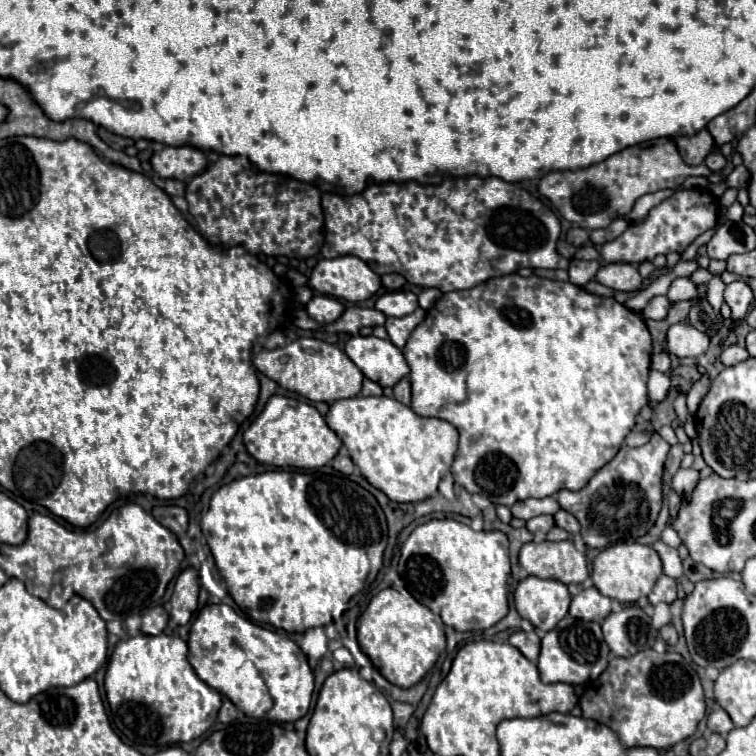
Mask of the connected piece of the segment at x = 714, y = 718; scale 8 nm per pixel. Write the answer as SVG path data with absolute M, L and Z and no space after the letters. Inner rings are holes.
M715 708L709 716L707 716L707 726L711 732L717 732L717 734L727 734L735 728L735 724L731 722L729 714L723 710L723 708Z

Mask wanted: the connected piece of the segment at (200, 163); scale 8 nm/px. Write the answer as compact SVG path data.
M163 146L161 152L151 156L151 166L161 178L193 178L199 170L207 168L207 158L193 146Z

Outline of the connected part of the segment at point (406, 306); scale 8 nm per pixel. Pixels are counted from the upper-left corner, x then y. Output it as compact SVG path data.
M399 290L399 292L385 292L383 296L377 298L375 308L379 312L383 312L385 316L393 316L393 318L401 318L411 314L417 308L417 296L409 290Z

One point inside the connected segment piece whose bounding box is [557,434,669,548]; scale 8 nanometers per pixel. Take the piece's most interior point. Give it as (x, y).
(602, 507)

